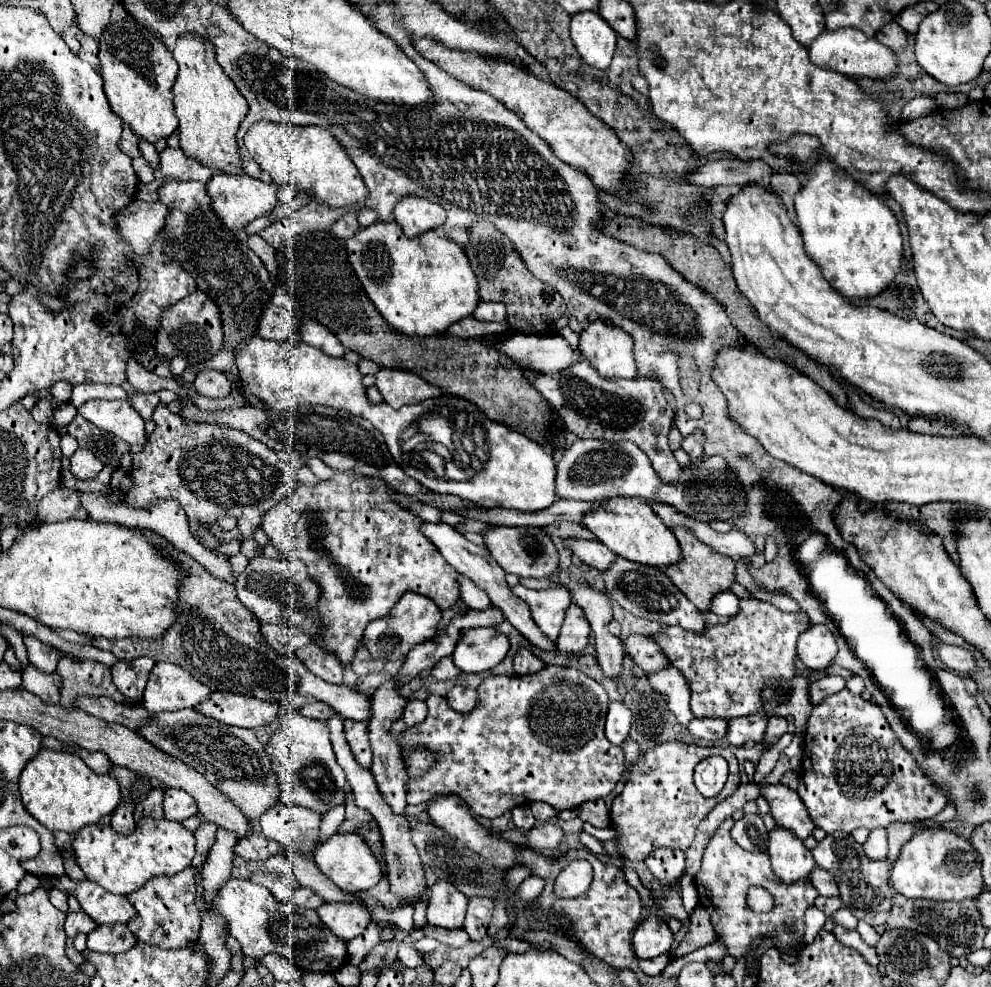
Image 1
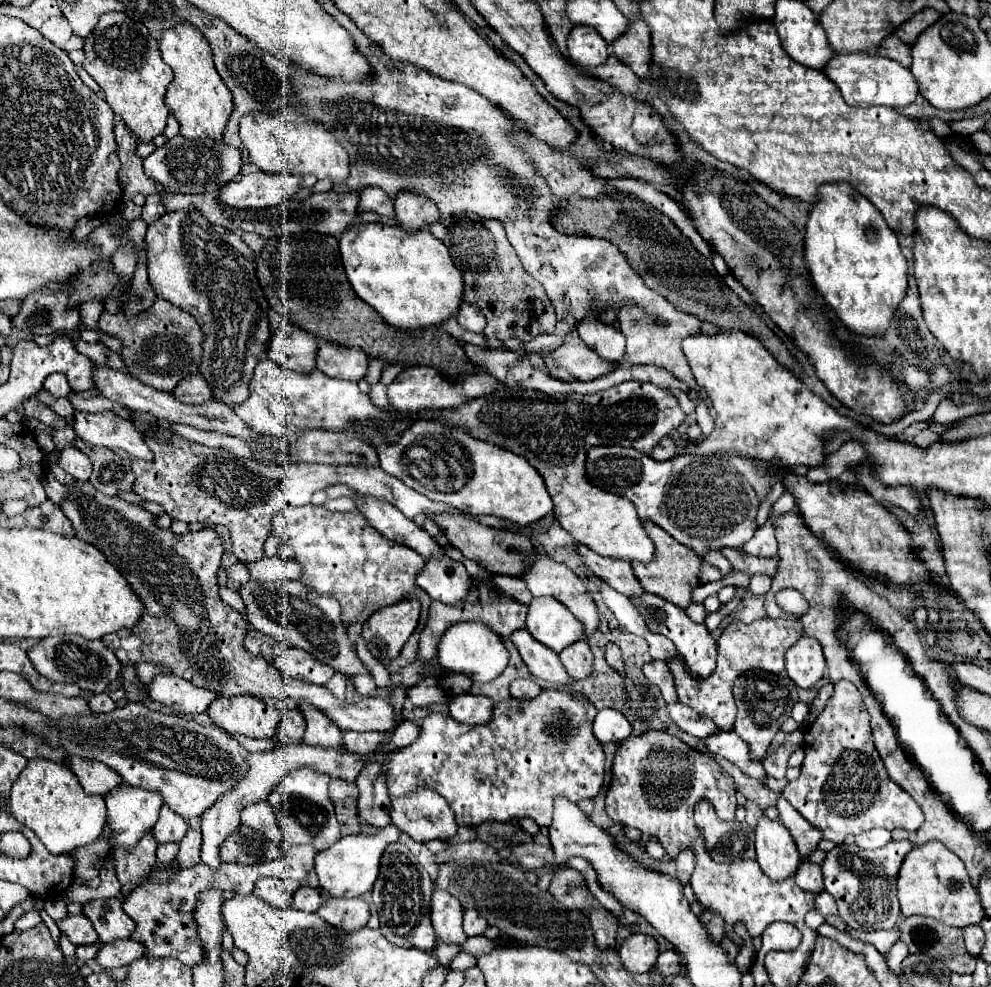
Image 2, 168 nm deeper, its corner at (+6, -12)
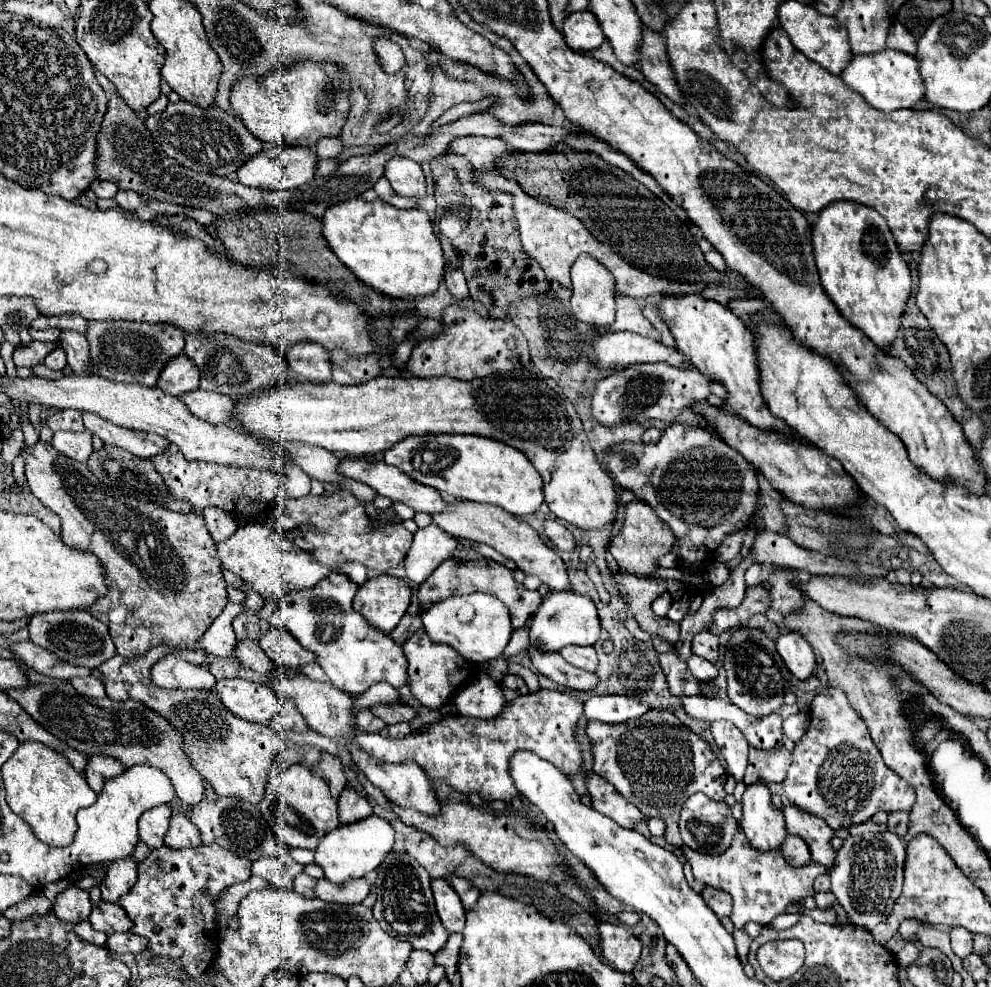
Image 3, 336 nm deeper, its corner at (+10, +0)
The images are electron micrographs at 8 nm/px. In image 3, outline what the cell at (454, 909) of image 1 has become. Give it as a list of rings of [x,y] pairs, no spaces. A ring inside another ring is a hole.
[[[446,878],[432,880],[432,892],[436,900],[436,910],[444,928],[448,928],[448,932],[462,932],[466,922],[466,910],[460,898],[456,896],[454,888],[450,886],[450,882]]]

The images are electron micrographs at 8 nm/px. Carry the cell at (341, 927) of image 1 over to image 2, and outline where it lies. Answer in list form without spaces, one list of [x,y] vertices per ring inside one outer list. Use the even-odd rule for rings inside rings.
[[[328,898],[318,908],[318,914],[328,924],[332,924],[340,930],[346,930],[346,932],[354,932],[356,928],[366,926],[366,922],[370,918],[370,906],[362,898],[352,898],[352,900]]]

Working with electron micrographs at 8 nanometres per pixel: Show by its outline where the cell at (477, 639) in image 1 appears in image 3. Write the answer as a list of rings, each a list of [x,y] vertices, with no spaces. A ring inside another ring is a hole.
[[[468,594],[440,600],[426,608],[426,612],[422,614],[422,622],[432,642],[448,644],[460,656],[464,656],[464,660],[474,664],[486,664],[494,658],[500,658],[512,636],[508,608],[488,594]]]

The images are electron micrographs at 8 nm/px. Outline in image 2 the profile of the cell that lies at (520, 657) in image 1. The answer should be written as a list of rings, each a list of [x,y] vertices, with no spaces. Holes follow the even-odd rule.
[[[518,678],[510,684],[510,694],[512,694],[512,698],[518,698],[518,700],[532,700],[540,692],[542,692],[542,688],[530,678]]]

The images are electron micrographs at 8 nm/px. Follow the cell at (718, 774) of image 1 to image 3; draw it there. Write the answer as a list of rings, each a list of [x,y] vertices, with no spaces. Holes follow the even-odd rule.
[[[694,794],[686,800],[682,806],[682,816],[680,816],[680,834],[686,846],[690,846],[696,852],[706,852],[706,854],[722,854],[732,838],[740,832],[738,820],[732,816],[732,808],[726,802],[716,802],[704,794]]]

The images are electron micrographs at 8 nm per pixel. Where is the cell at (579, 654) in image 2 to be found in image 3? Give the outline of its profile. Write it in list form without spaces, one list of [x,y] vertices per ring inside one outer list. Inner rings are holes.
[[[568,646],[568,648],[562,648],[560,654],[572,666],[582,668],[582,670],[588,670],[588,672],[594,672],[596,666],[598,666],[596,650],[592,646]]]

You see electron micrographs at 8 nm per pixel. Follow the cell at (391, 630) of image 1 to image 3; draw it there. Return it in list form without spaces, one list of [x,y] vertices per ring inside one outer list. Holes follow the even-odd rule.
[[[374,576],[360,586],[354,596],[354,610],[362,614],[378,632],[390,634],[408,610],[412,590],[402,578]]]

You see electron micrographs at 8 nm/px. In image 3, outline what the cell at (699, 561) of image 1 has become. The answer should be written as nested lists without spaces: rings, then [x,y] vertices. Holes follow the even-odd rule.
[[[632,500],[624,516],[622,532],[614,536],[610,542],[610,552],[616,564],[624,568],[626,572],[640,576],[640,578],[654,578],[654,572],[658,570],[656,562],[658,558],[666,556],[672,550],[672,542],[674,542],[674,532],[656,516],[656,512],[648,504],[640,500]]]

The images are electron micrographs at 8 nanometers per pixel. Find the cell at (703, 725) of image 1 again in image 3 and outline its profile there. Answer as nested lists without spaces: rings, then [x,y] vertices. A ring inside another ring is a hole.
[[[714,722],[710,730],[712,730],[714,742],[718,744],[728,764],[728,774],[734,776],[738,782],[742,782],[744,770],[748,766],[748,750],[750,750],[748,740],[734,724],[728,724],[728,722]]]

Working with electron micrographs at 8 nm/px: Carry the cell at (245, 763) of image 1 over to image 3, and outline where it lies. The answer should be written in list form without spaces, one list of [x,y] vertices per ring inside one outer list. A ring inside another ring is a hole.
[[[32,684],[24,690],[8,690],[12,696],[40,726],[52,732],[58,740],[84,754],[104,754],[120,760],[126,768],[136,764],[150,764],[160,768],[172,780],[176,798],[188,806],[198,804],[204,798],[204,778],[192,768],[188,752],[184,752],[182,734],[168,724],[160,714],[144,708],[138,700],[110,700],[88,698],[78,694],[70,684]]]

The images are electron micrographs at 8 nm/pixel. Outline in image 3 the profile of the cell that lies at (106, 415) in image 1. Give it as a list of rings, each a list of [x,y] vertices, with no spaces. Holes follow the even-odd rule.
[[[84,412],[82,420],[84,420],[86,430],[100,436],[104,440],[104,444],[120,446],[138,458],[152,458],[152,456],[164,452],[164,448],[168,446],[168,440],[160,438],[158,434],[138,432],[138,430],[132,432],[128,428],[114,426],[112,422],[108,422],[96,414],[90,414],[90,412]]]

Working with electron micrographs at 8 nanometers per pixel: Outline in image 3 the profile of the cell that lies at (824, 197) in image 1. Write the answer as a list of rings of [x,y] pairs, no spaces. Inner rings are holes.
[[[838,200],[820,210],[818,220],[812,224],[812,248],[816,268],[822,280],[822,286],[830,300],[836,304],[838,312],[856,328],[860,328],[876,346],[888,348],[896,338],[900,328],[900,314],[904,312],[908,294],[910,294],[910,268],[904,256],[898,250],[898,244],[886,224],[886,220],[874,210],[858,202]]]

